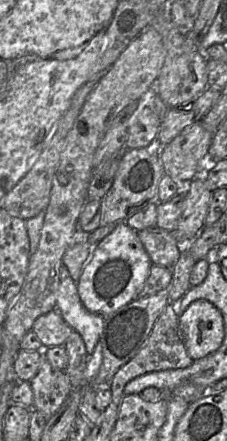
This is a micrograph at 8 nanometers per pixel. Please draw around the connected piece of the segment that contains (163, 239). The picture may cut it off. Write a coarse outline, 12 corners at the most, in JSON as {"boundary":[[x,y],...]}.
{"boundary":[[137,231],[152,264],[172,268],[183,250],[174,232]]}

